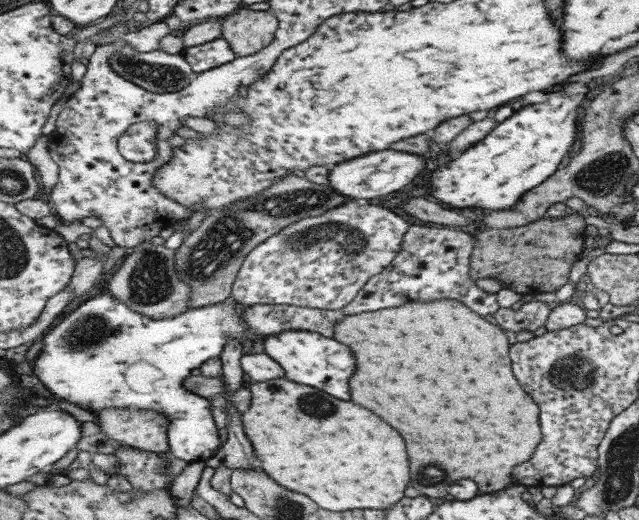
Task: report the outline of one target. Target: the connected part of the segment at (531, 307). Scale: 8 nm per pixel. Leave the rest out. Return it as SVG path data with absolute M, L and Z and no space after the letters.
M532 300L523 303L517 310L500 307L493 316L499 326L513 334L521 330L533 332L541 326L546 326L553 309L553 304Z

